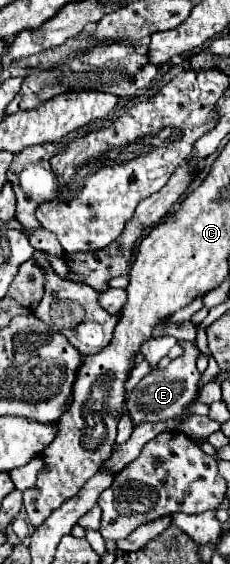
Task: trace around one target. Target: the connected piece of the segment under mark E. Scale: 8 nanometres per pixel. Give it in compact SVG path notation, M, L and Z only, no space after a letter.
M178 341L178 343L186 343L186 353L180 355L178 359L170 361L170 365L166 369L154 369L150 371L130 393L126 407L134 419L134 423L140 421L166 421L166 419L174 419L174 415L178 415L178 411L182 411L182 407L186 407L186 403L190 403L190 399L194 399L196 389L198 389L198 379L200 373L196 369L196 359L198 359L198 347L196 343L190 341Z

